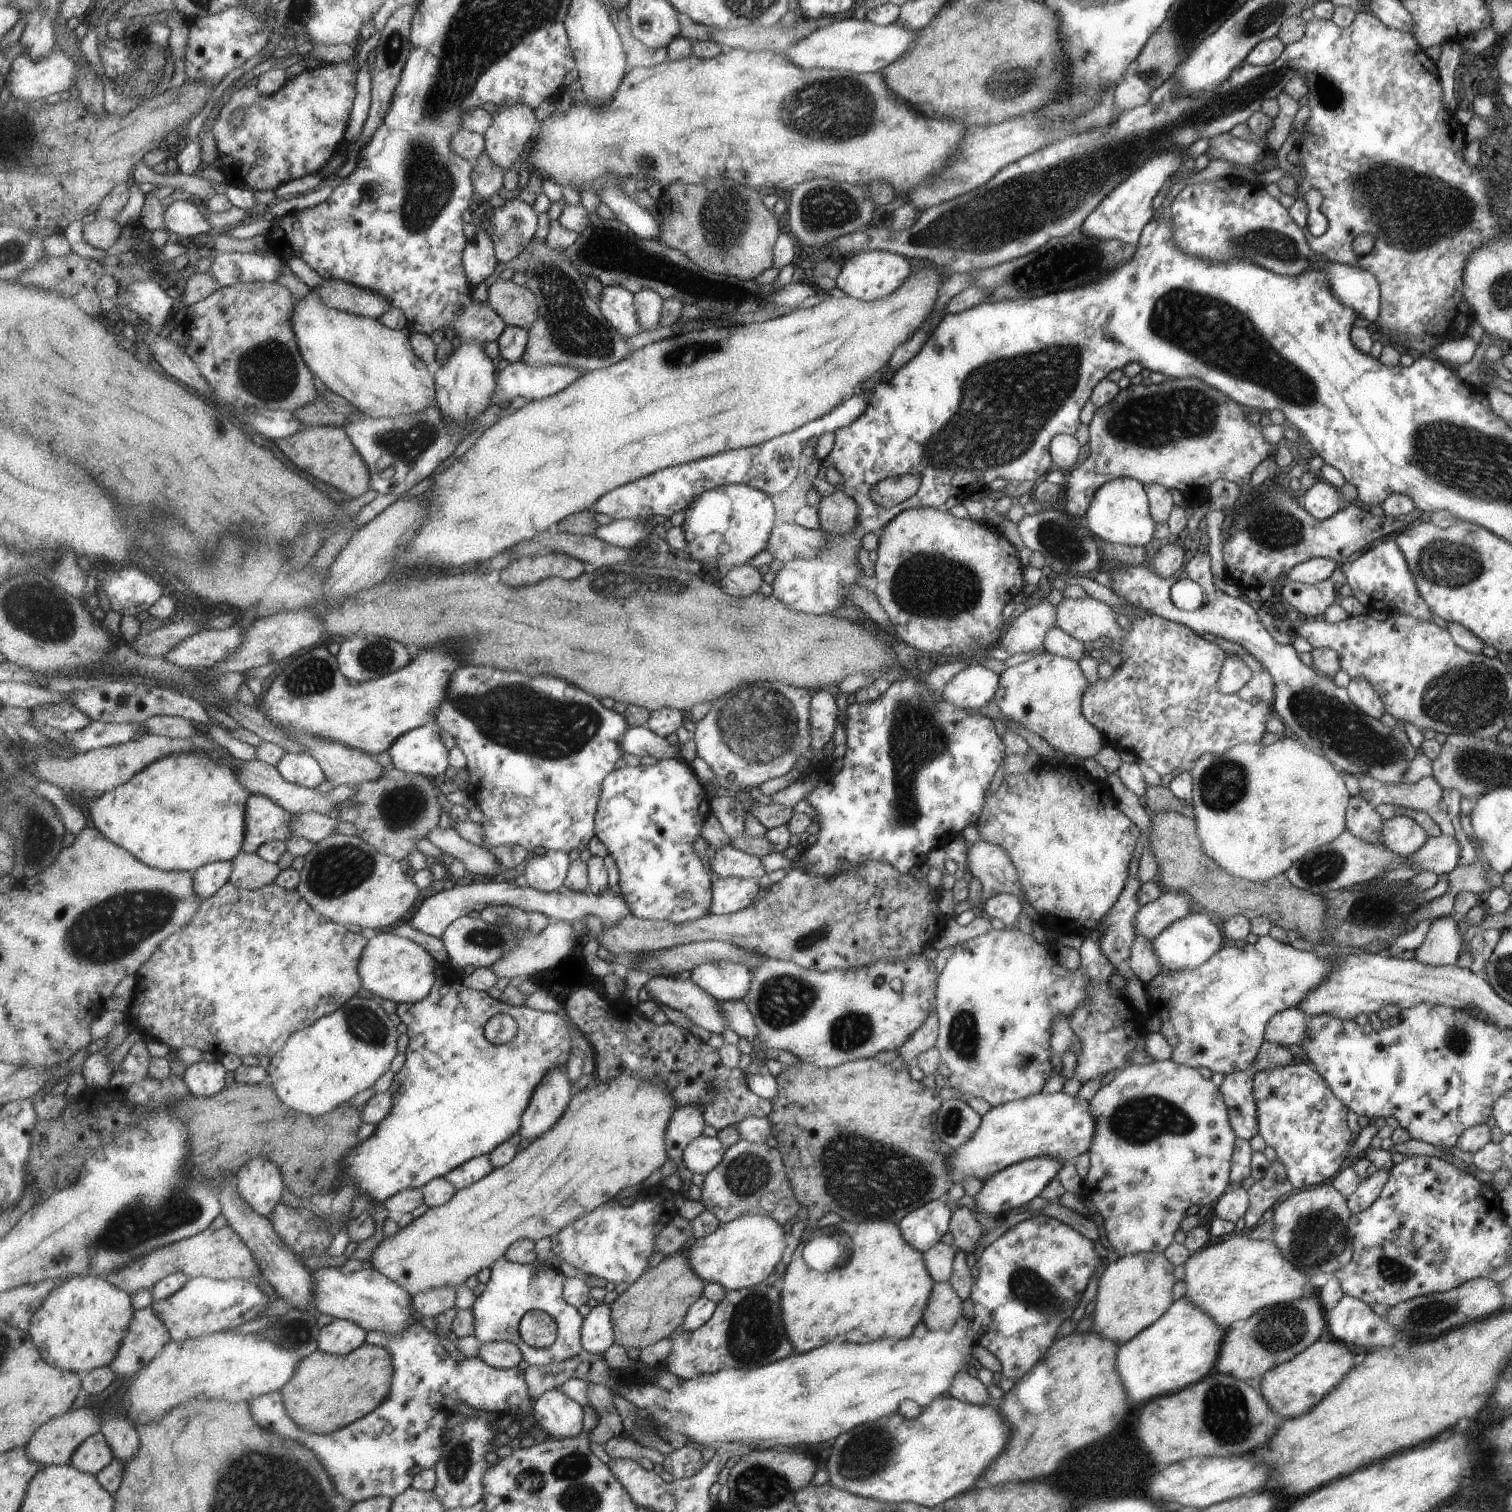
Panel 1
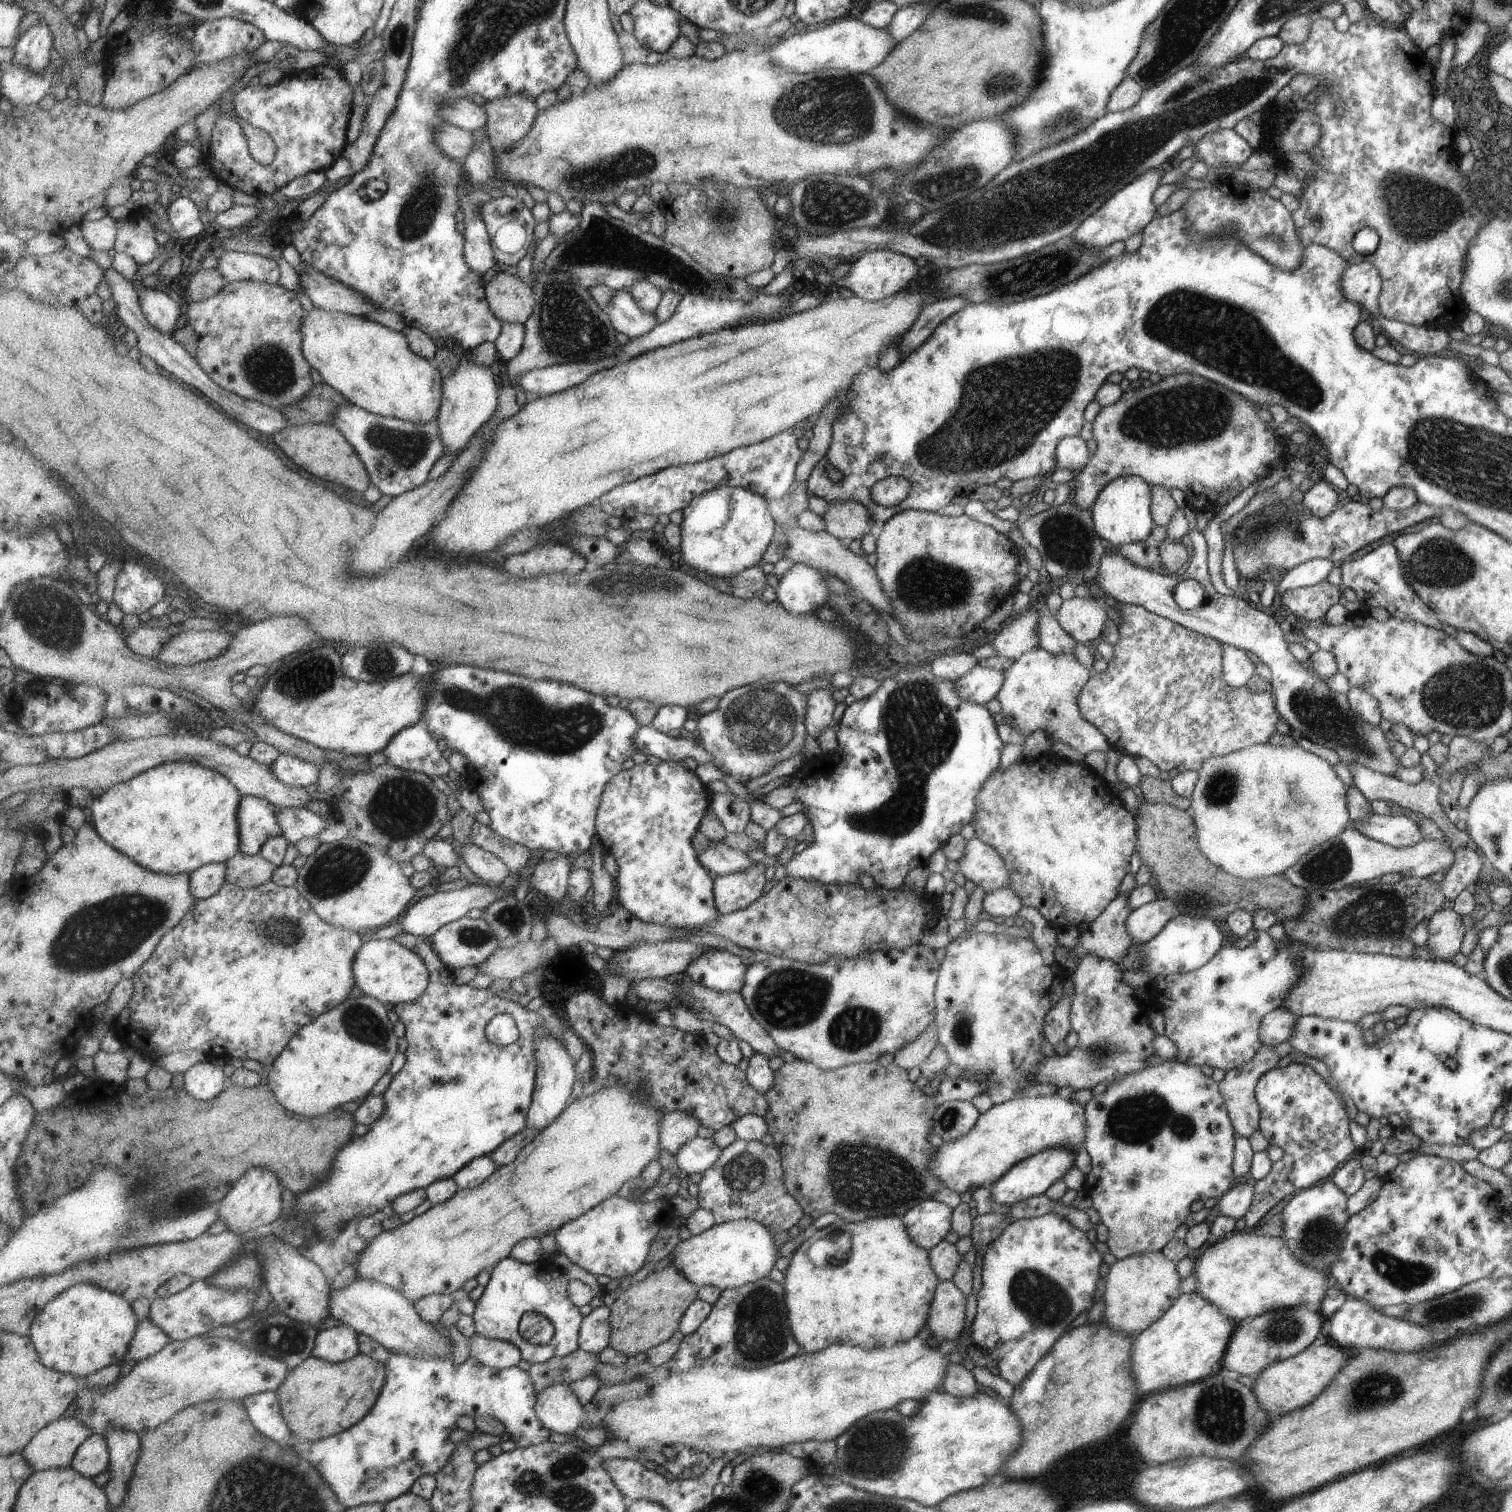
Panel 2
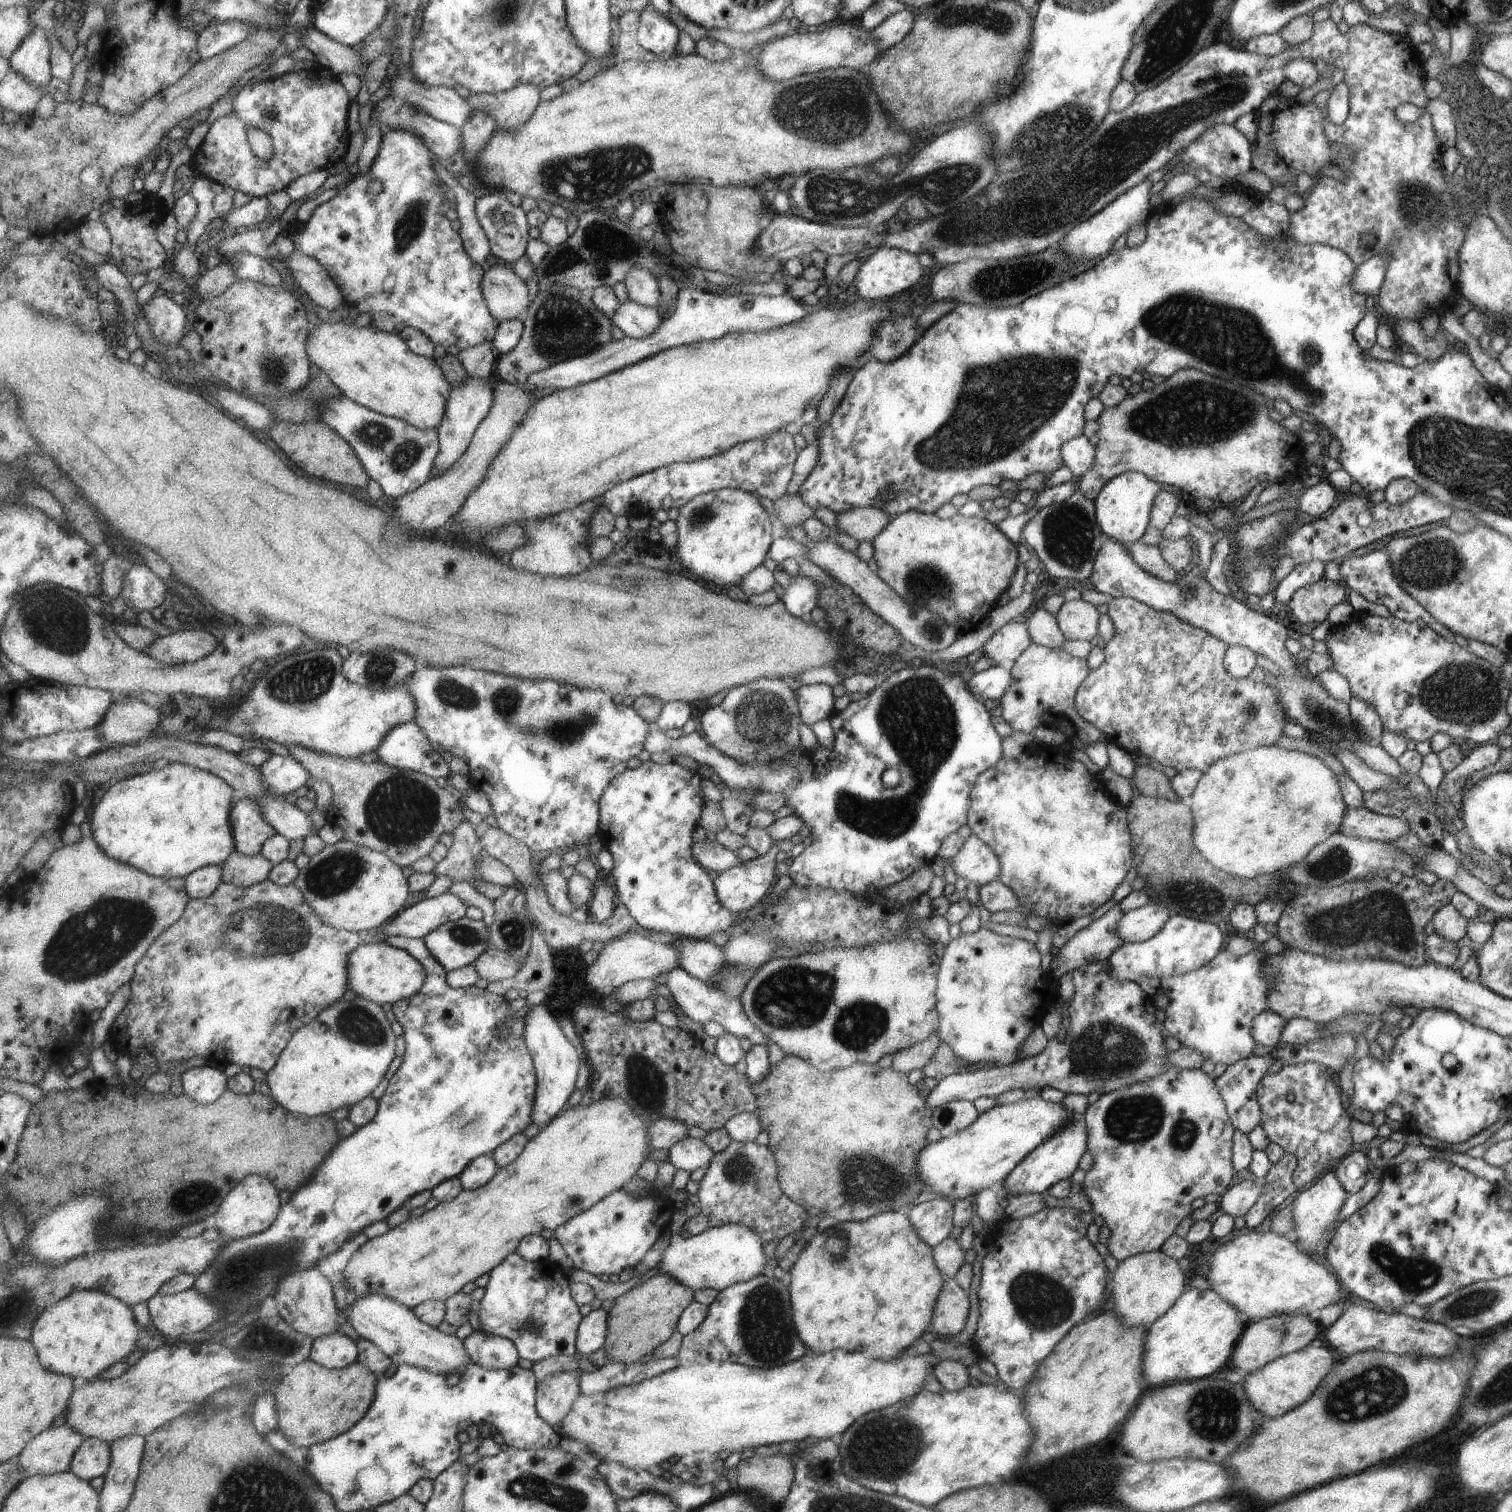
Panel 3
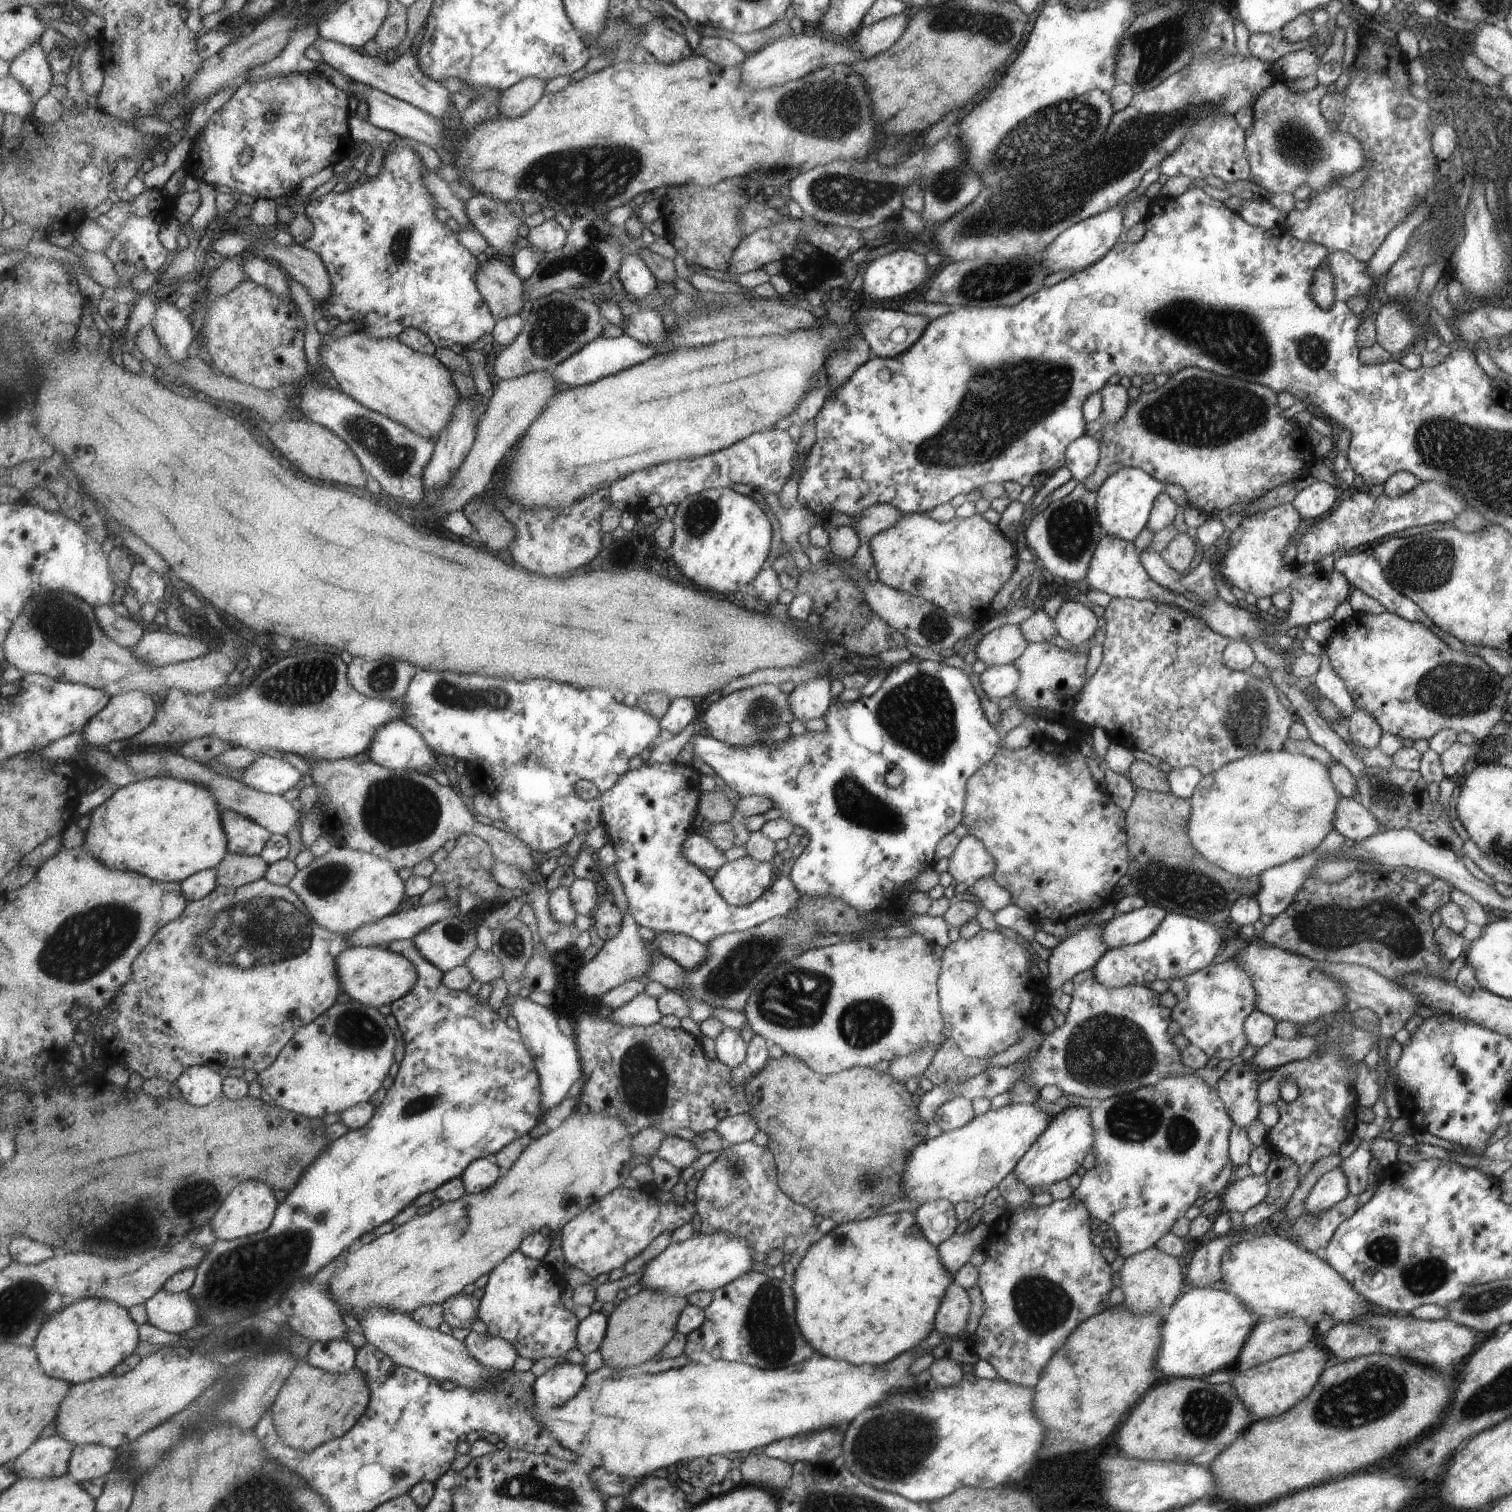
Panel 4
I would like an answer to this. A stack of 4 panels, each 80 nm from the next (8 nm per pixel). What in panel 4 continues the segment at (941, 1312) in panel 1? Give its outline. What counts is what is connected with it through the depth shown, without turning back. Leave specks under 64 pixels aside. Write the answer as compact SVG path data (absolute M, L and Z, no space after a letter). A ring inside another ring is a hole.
M951 1283L943 1295L941 1306L934 1316L934 1329L941 1335L957 1336L967 1322L969 1298L959 1285Z

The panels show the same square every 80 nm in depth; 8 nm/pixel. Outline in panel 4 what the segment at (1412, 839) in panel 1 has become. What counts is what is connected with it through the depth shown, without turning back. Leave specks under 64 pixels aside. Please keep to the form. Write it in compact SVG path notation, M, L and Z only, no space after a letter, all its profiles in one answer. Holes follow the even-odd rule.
M1339 796L1333 830L1352 841L1360 841L1377 831L1385 831L1372 814L1353 797Z

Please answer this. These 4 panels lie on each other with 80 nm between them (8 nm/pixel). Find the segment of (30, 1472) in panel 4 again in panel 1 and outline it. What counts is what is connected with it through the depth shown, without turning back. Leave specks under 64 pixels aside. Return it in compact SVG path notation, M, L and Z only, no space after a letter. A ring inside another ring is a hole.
M80 1408L71 1410L64 1415L56 1416L49 1422L46 1422L39 1428L34 1438L30 1440L26 1446L27 1454L43 1467L50 1467L51 1465L66 1465L70 1462L75 1454L75 1451L82 1446L83 1442L101 1432L101 1418L96 1409Z

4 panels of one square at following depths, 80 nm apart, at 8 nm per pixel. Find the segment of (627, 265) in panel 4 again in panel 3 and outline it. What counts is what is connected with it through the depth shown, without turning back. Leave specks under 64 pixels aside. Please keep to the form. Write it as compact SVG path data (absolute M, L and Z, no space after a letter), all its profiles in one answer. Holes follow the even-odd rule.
M635 267L626 276L629 300L642 305L658 306L663 300L658 278L647 268Z

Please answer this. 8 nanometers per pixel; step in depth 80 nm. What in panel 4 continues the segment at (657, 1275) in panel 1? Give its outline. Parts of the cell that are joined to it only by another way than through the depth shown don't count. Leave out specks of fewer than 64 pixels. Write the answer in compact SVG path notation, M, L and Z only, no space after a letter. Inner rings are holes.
M642 1289L632 1297L621 1296L621 1302L609 1315L606 1339L599 1350L605 1365L628 1369L652 1361L674 1339L679 1315L687 1304L686 1297L664 1295L649 1289Z

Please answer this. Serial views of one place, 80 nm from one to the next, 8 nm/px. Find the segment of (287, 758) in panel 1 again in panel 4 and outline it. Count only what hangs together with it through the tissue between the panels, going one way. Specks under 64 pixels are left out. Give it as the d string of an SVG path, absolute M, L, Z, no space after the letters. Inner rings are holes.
M263 755L244 770L241 782L252 789L282 795L301 780L301 772L291 763L281 762L271 756Z

